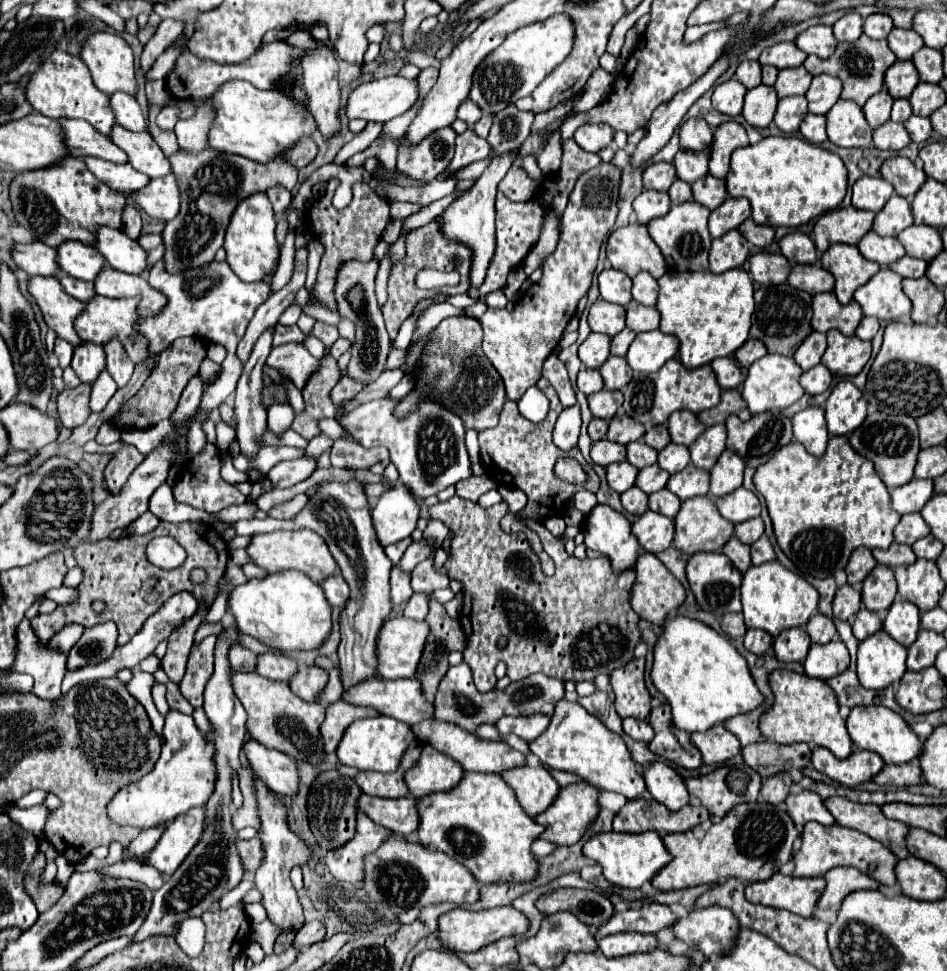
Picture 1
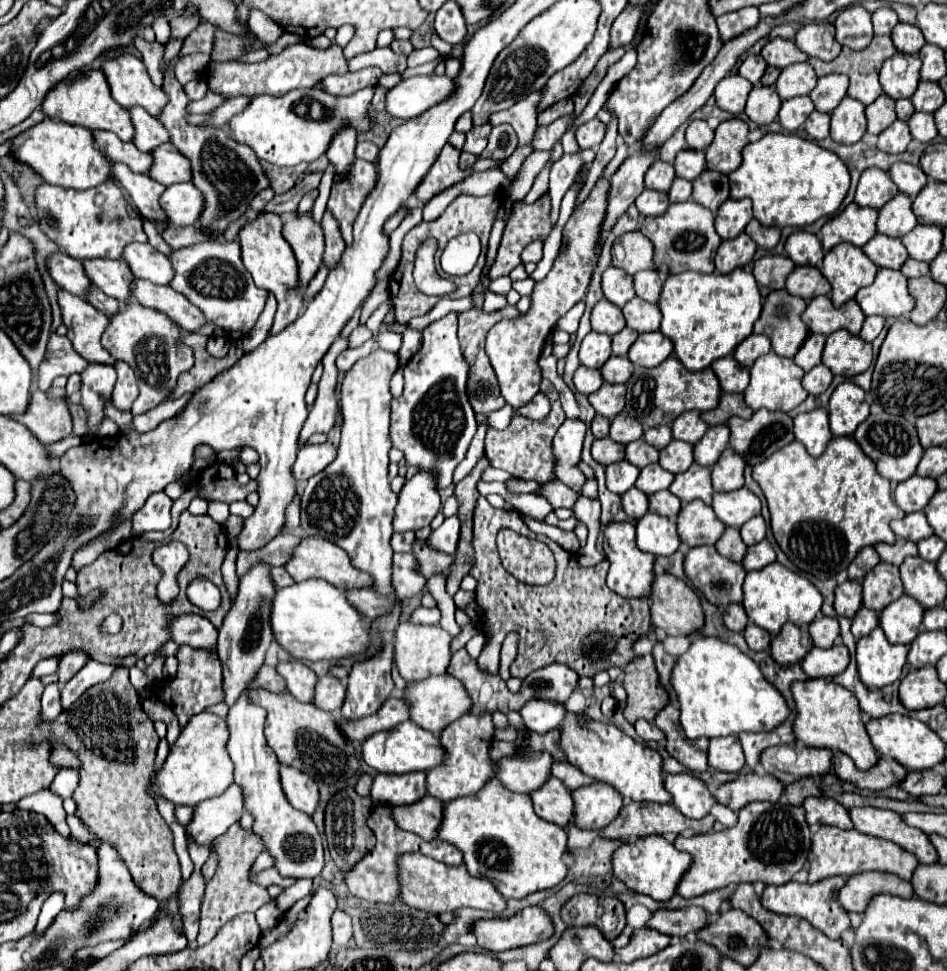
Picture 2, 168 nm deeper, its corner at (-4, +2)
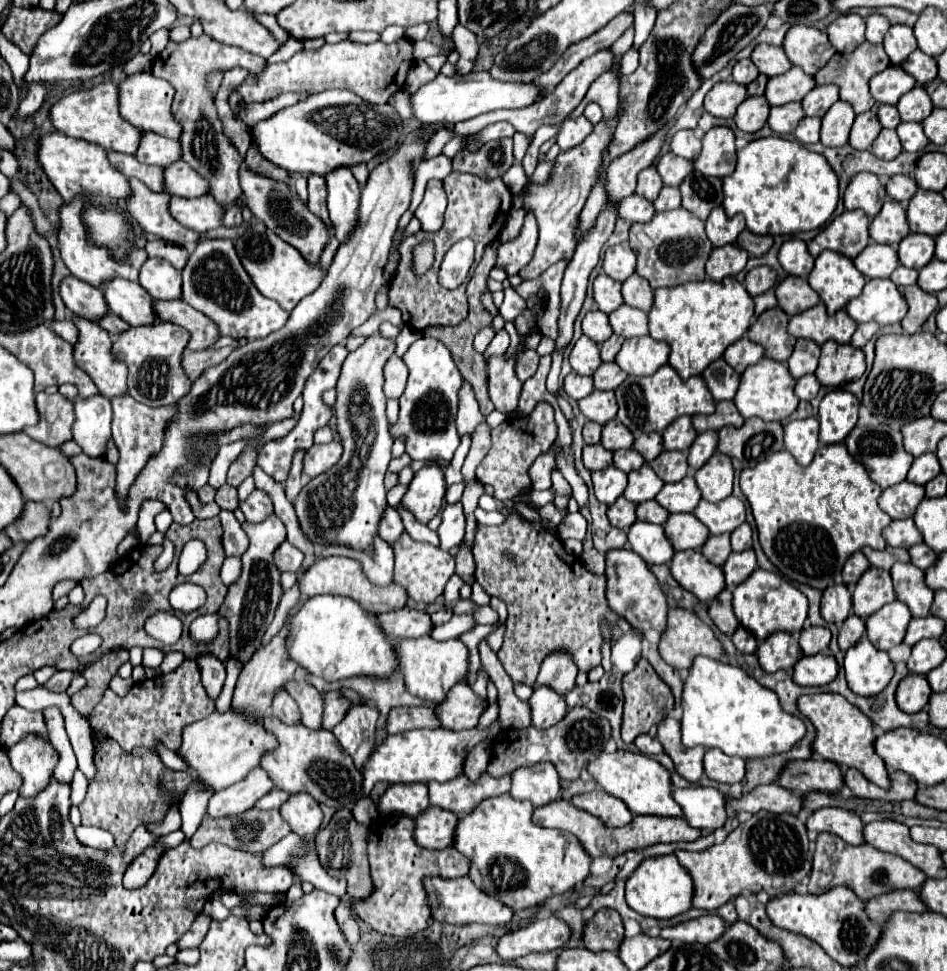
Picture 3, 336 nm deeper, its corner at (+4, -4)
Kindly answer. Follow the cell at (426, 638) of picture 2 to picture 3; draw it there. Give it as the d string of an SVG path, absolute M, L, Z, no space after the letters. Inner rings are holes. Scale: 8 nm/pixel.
M430 636L418 640L400 640L394 644L398 656L398 672L404 678L404 686L410 694L438 704L446 692L468 674L468 650L460 640L438 642Z

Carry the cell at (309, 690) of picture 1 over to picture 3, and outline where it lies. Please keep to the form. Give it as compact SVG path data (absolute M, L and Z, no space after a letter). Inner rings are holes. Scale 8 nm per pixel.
M332 690L324 694L324 714L322 714L322 728L332 730L342 716L346 714L346 710L350 708L350 700L344 698L340 692Z

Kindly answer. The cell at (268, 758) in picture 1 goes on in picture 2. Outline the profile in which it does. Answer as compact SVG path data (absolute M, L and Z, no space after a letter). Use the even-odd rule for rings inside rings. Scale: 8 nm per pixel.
M280 766L280 776L282 776L282 790L286 800L296 810L312 816L320 800L316 782L308 774L302 774L300 770L290 770L290 766Z

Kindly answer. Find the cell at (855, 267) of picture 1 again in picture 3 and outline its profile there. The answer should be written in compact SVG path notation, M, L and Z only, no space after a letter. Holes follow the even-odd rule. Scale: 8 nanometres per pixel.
M824 250L814 264L814 270L808 278L810 286L818 292L822 302L828 308L828 314L842 310L848 300L862 294L866 278L848 256L842 256L834 250Z

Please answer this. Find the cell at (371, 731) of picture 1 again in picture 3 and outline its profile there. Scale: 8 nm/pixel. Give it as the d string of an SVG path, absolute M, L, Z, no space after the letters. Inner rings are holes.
M494 722L488 730L462 730L462 732L448 732L448 730L410 730L402 734L388 736L380 746L374 748L368 762L364 764L364 792L370 794L370 790L378 782L448 782L454 776L462 772L466 754L488 736L498 734L498 722Z

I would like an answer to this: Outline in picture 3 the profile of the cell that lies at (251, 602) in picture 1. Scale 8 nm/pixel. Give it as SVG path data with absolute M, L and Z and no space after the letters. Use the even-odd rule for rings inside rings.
M310 596L302 602L300 610L294 616L288 616L286 622L286 648L294 662L298 662L304 670L308 670L314 676L320 676L328 682L350 678L350 676L390 676L396 670L396 656L394 656L394 644L386 640L382 630L376 624L374 616L366 616L360 604L346 596Z

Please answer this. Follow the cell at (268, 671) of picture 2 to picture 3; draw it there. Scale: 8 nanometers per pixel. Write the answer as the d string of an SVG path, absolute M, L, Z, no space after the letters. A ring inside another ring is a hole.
M286 690L274 692L274 700L272 700L272 714L276 718L280 718L286 724L296 724L300 722L300 712L298 712L298 704L290 698L290 694Z

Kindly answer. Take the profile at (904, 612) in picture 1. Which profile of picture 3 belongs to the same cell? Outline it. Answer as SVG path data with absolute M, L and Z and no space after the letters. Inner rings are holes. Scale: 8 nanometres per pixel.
M900 600L882 606L866 620L866 632L870 642L878 650L890 650L892 646L904 640L910 618L912 618L910 610Z

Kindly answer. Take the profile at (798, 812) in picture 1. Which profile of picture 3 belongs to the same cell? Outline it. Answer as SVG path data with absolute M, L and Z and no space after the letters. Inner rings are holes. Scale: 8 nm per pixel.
M820 808L806 820L806 828L814 832L830 832L840 836L846 844L862 844L862 822L858 814L842 808Z

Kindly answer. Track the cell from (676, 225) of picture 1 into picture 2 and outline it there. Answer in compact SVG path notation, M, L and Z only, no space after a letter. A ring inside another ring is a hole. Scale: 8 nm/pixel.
M688 200L682 204L670 204L662 216L654 218L656 230L648 230L648 220L644 218L640 232L648 236L654 244L654 266L664 274L678 274L686 270L696 270L702 274L714 272L712 254L720 246L720 236L714 230L714 214L704 206Z

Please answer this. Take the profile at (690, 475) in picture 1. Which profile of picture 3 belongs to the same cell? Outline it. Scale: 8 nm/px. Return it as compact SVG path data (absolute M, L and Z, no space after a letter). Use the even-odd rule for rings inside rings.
M688 470L688 476L684 476L680 482L664 484L664 488L658 492L656 500L668 510L668 512L692 512L700 502L700 490L694 480L694 470Z

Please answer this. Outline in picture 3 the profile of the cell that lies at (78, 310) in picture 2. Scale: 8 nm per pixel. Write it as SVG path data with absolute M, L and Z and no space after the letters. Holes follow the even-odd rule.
M74 316L74 326L78 328L78 340L74 344L74 362L78 362L78 368L82 368L86 374L90 374L90 378L98 386L98 392L104 394L106 398L124 394L128 370L126 370L124 362L120 362L118 358L114 358L110 354L112 338L94 320L78 320L78 316Z

